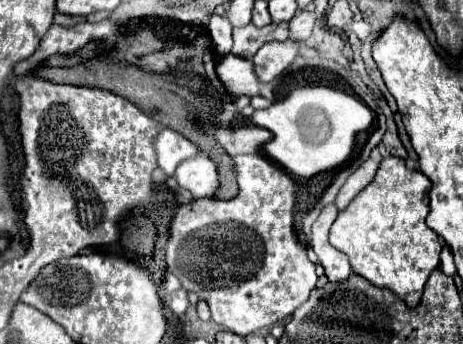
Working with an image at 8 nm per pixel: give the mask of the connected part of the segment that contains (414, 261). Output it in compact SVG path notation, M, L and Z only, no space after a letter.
M387 156L379 164L375 180L361 190L331 226L329 242L347 254L355 274L379 288L391 290L409 308L421 300L429 274L439 266L439 236L425 224L429 214L431 180L417 170L409 170L405 160Z

